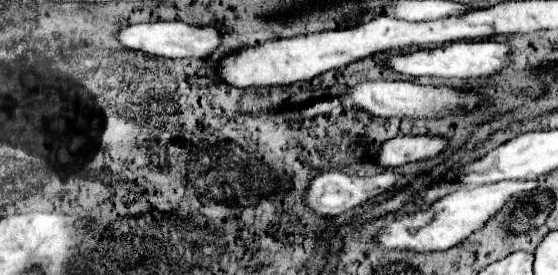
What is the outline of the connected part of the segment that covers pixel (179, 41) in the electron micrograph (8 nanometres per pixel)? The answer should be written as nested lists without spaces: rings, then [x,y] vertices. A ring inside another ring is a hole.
[[[155,21],[155,23],[139,23],[139,25],[127,25],[117,29],[115,39],[125,45],[127,49],[135,49],[147,55],[155,57],[169,57],[169,59],[183,59],[183,57],[195,57],[195,59],[207,59],[217,47],[219,47],[219,33],[213,27],[195,27],[187,25],[183,21]]]

